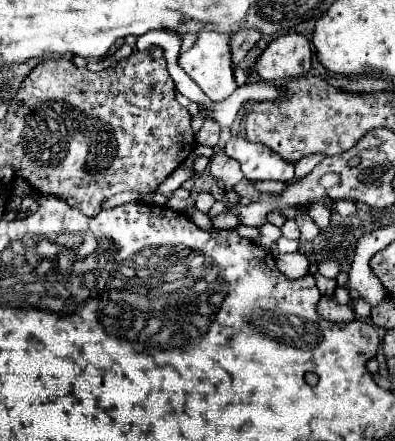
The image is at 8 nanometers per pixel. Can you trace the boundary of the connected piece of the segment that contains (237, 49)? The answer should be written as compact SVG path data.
M239 30L237 34L231 36L231 56L233 56L233 62L239 64L245 54L255 46L255 42L261 38L261 32L259 30Z

